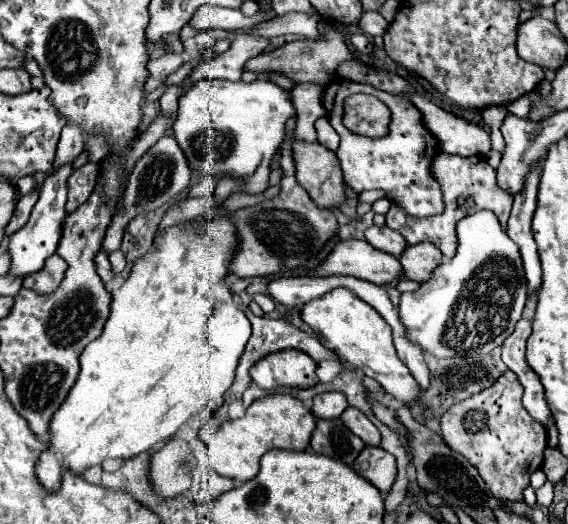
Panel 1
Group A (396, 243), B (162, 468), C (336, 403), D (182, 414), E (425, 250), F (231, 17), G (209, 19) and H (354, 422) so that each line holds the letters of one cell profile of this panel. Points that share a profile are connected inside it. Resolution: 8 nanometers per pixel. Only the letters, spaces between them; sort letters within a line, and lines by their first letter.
A
B
C
D
E
F G
H

